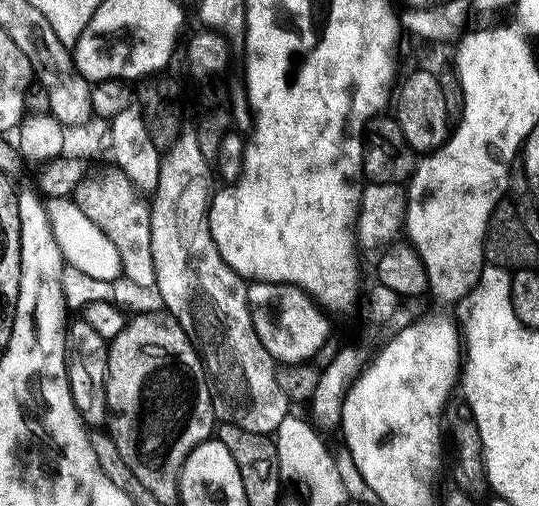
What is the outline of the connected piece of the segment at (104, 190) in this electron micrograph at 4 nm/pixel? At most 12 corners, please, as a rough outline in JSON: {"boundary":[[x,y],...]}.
{"boundary":[[126,174],[71,195],[115,244],[124,281],[156,287],[150,203]]}

